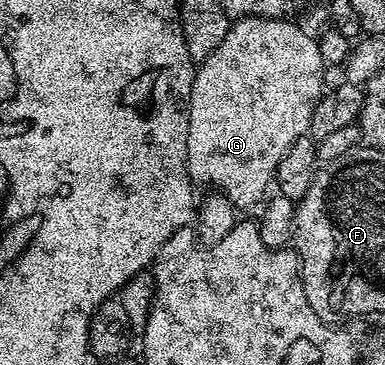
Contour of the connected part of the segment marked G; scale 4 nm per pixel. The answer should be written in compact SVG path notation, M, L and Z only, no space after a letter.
M280 17L234 20L227 35L223 35L223 43L196 66L193 75L185 160L189 175L198 186L214 185L213 189L234 207L253 205L270 192L268 189L274 184L279 163L290 147L309 133L311 115L327 89L327 64L320 54L318 38L304 33L295 22Z

